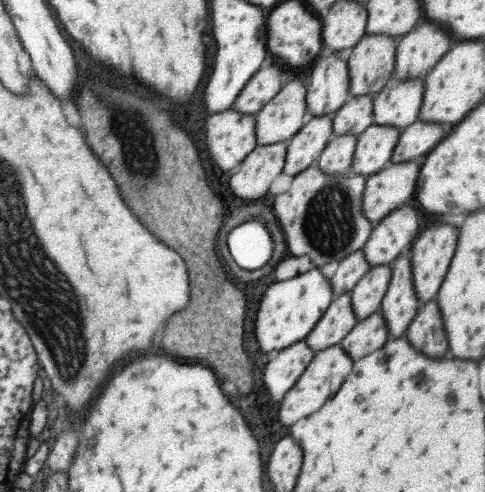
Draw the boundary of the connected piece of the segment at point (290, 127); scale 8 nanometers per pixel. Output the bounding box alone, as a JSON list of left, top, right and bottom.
[254,75,305,146]

